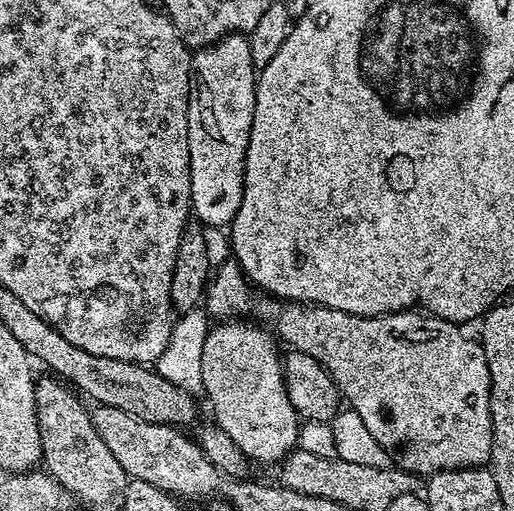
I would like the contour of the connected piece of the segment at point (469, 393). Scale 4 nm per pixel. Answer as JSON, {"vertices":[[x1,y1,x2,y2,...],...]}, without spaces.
{"vertices":[[228,258,215,268,207,281,204,291,203,307,210,317,218,321,225,322,230,318,248,318,261,326,268,326,282,341,289,343,288,347,295,352,311,354,315,362,322,364,333,376,333,381,337,384,338,393,342,397,349,399,348,407,358,412,359,417,363,418,363,423,371,432,375,441,385,448,392,455,400,467,406,472,414,474,432,474,434,472,444,472,446,468,479,468,490,463,493,454,493,423,491,422,491,406,489,405,489,371,487,370,487,358,480,343,468,340,461,333,462,329,449,320,444,320,434,316,425,310,406,310,404,312,388,312,382,316,356,316,347,314,343,310,325,308,322,304,310,304,308,302,286,302,256,286,249,277,245,275,240,264,236,259]]}

